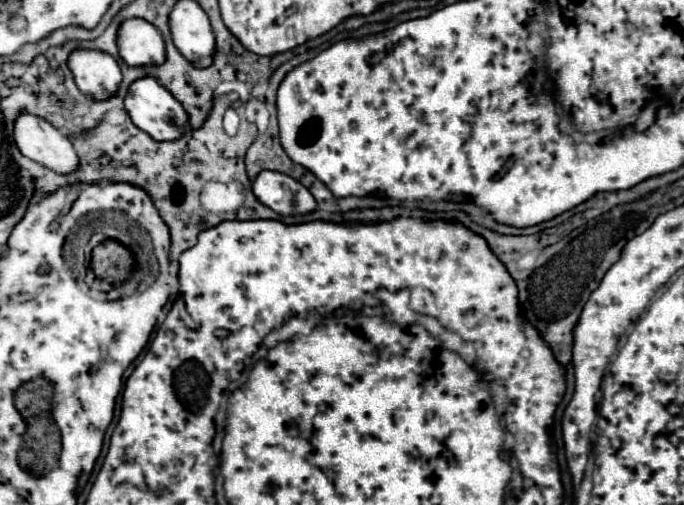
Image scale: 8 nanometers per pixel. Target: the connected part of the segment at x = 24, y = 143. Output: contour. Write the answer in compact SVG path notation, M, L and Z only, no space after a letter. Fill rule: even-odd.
M21 114L15 122L15 142L21 154L57 174L71 174L79 168L79 156L69 138L43 118Z

